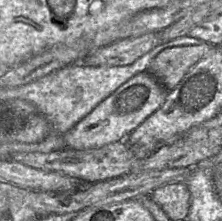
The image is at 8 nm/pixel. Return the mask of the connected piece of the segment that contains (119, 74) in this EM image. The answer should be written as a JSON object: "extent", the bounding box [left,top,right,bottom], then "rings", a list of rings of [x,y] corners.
{"extent":[17,36,203,134],"rings":[[[183,36],[162,43],[125,66],[90,66],[70,64],[48,75],[17,88],[17,98],[33,103],[51,124],[51,132],[66,134],[82,118],[88,115],[100,102],[111,95],[117,88],[139,73],[146,72],[150,62],[163,50],[171,47],[202,45],[203,41],[190,36]]]}

